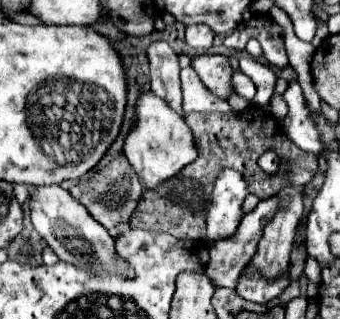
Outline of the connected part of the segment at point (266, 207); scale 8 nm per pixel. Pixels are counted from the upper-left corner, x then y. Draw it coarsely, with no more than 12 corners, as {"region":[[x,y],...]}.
{"region":[[278,197],[244,215],[234,237],[210,243],[206,275],[236,287]]}

